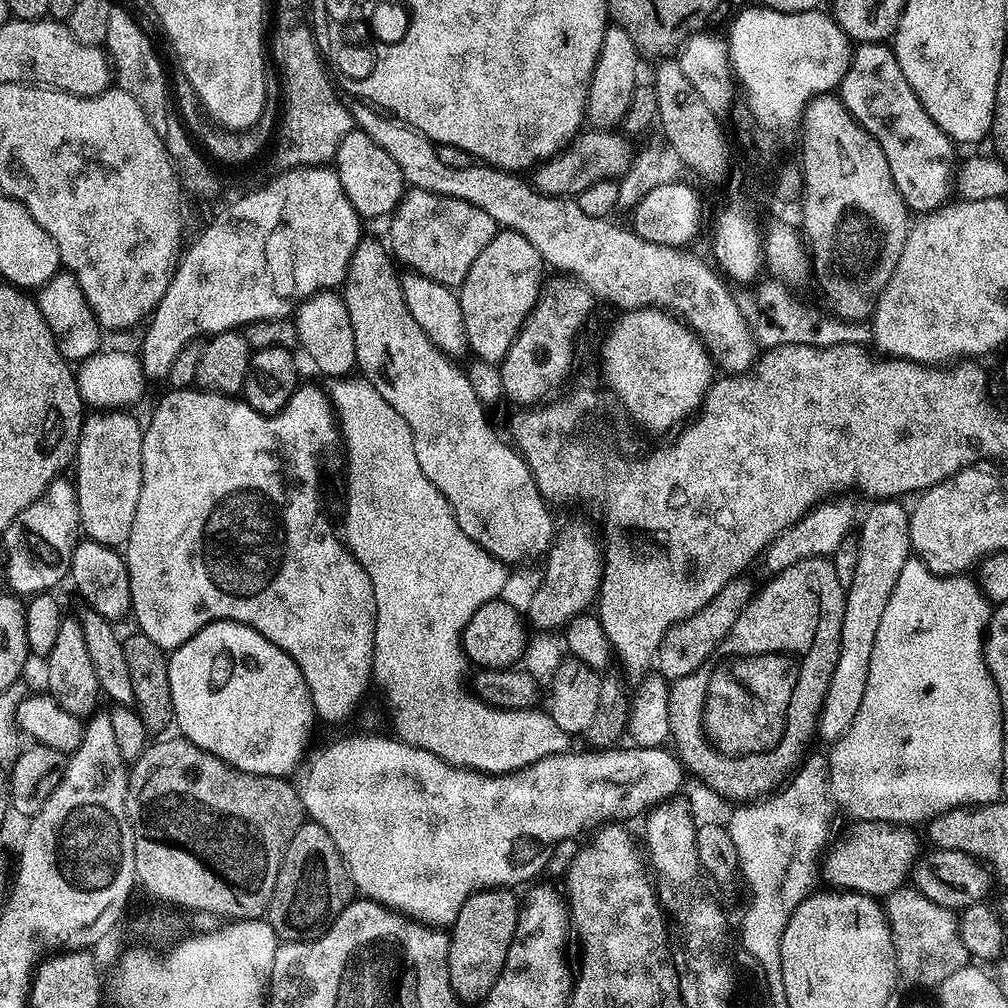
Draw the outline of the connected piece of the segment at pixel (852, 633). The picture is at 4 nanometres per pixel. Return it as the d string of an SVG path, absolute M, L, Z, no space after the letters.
M896 498L876 500L858 524L854 582L850 582L844 593L838 662L834 674L830 674L830 686L818 721L818 736L827 742L838 741L846 735L854 722L854 714L858 714L858 706L862 706L866 678L870 678L870 654L874 654L874 638L882 623L882 613L886 611L886 602L890 602L890 594L894 594L894 582L898 582L902 566L910 558L910 541L905 531L906 508L900 504L903 503Z

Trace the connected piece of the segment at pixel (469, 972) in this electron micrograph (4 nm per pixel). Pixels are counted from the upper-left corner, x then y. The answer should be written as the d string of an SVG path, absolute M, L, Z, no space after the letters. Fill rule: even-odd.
M481 888L458 910L458 918L450 925L448 937L448 973L450 986L465 1005L479 1005L488 999L502 966L506 966L506 954L510 954L510 942L514 938L516 918L522 907L516 901L515 891L508 888Z

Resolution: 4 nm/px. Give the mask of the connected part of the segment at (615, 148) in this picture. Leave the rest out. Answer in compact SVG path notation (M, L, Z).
M584 130L573 136L562 151L536 165L530 177L536 191L543 196L574 198L594 182L620 178L631 165L634 148L623 135L616 134L612 130Z

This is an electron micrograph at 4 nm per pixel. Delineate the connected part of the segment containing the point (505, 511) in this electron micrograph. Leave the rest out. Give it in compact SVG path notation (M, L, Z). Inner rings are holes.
M361 239L360 245L358 245L352 255L352 262L348 267L348 276L342 285L342 299L346 310L349 312L350 324L354 330L355 350L357 350L356 368L363 376L363 379L372 384L374 390L378 390L378 394L382 394L382 398L386 398L386 402L390 402L390 406L394 406L394 410L398 410L398 414L402 414L402 419L405 420L406 426L410 426L410 434L414 434L414 454L418 458L418 466L422 466L422 474L426 474L426 478L430 478L430 482L434 482L436 489L446 498L446 502L454 510L454 518L458 518L458 526L462 526L464 533L474 542L478 542L478 546L485 548L496 560L501 560L506 566L520 564L524 559L536 560L539 556L541 559L554 543L552 516L548 513L550 511L549 505L545 503L543 494L539 492L527 462L524 461L516 448L504 436L503 438L500 437L492 429L492 424L488 421L487 414L484 413L486 405L476 393L473 377L464 368L463 370L460 369L456 365L459 363L453 357L447 356L442 350L438 350L438 346L434 346L434 342L430 342L430 338L426 338L426 333L422 330L422 326L418 326L418 322L414 322L414 314L410 314L410 310L406 310L406 298L402 298L402 286L400 285L398 271L396 272L395 266L397 267L397 265L394 263L393 253L385 245L384 248L376 240Z

